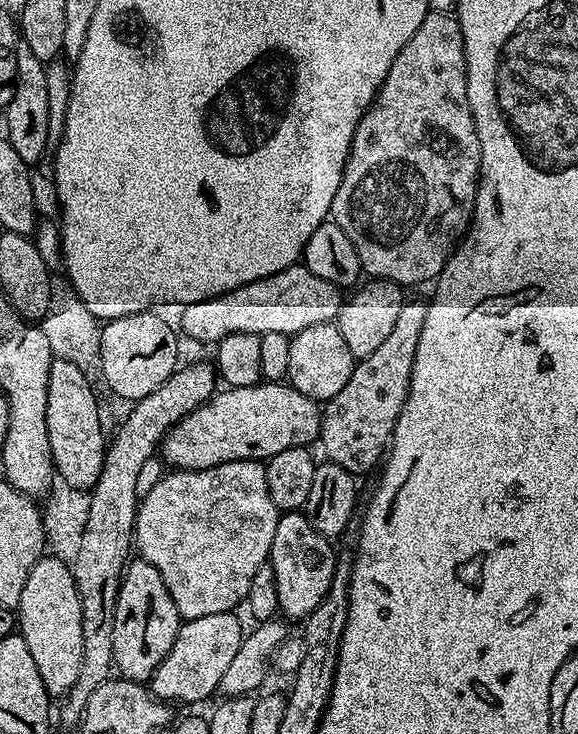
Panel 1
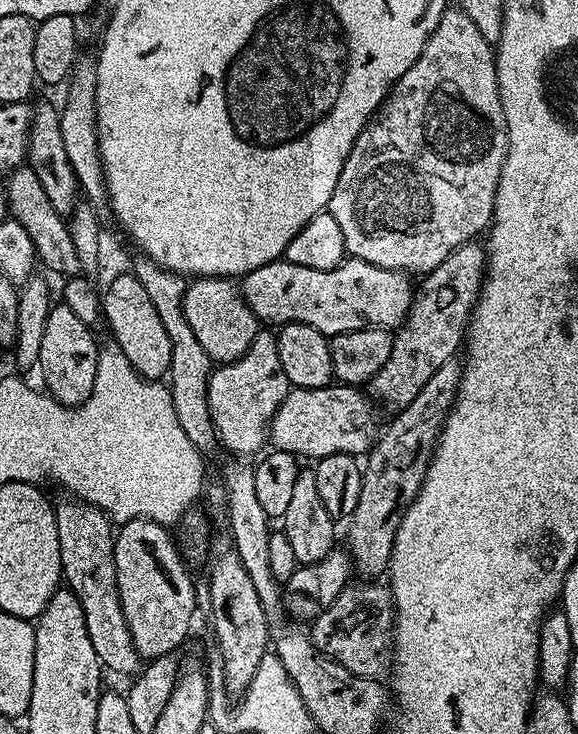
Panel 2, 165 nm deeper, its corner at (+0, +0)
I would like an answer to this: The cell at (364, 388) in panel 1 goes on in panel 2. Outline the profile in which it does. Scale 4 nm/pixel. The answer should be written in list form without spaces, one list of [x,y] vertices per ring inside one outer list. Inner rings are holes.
[[[469,242],[458,246],[446,262],[434,266],[434,270],[423,277],[415,289],[412,305],[403,324],[395,329],[390,358],[386,366],[368,381],[366,392],[373,401],[385,404],[391,410],[410,406],[418,398],[418,390],[430,382],[430,377],[447,360],[461,351],[462,341],[468,331],[468,319],[480,296],[486,271],[486,248],[483,243]]]

